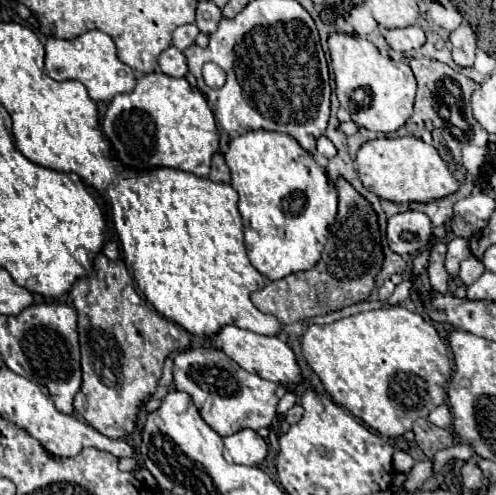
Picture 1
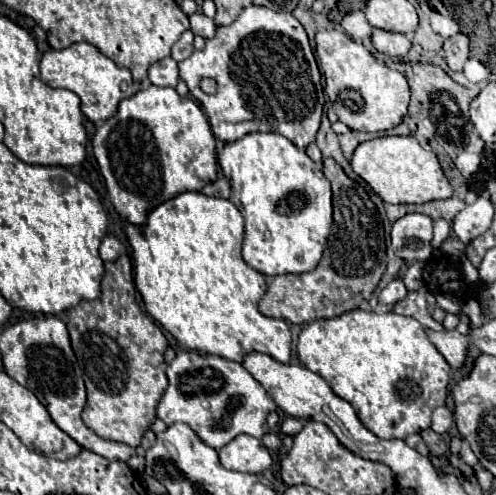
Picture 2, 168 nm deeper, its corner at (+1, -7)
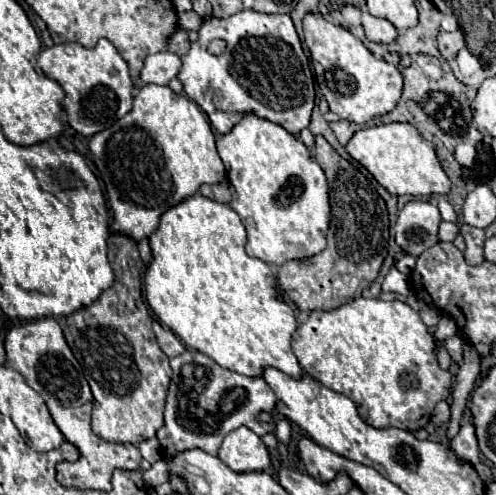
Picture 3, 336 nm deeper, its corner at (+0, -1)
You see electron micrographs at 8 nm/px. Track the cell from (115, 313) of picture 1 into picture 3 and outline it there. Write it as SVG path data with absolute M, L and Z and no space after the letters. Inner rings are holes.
M111 233L109 235L109 263L115 273L115 283L111 289L107 289L91 307L79 309L77 313L69 315L63 325L63 335L67 345L73 349L73 353L79 353L83 373L91 385L93 391L93 431L111 443L131 443L139 445L145 439L155 437L157 429L163 427L163 407L167 397L167 387L171 381L169 369L169 357L159 349L157 339L151 329L151 313L143 301L141 287L143 287L143 265L139 259L137 243L135 239L123 235L123 233Z

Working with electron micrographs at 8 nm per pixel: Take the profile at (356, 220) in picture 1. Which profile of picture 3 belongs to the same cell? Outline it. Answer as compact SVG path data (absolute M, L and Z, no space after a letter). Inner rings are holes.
M315 137L313 153L329 181L331 227L327 235L327 247L311 259L283 263L277 273L277 287L299 309L329 311L353 301L355 297L361 297L363 289L377 279L381 263L387 257L389 215L385 201L377 193L373 181L353 163L343 159L325 141L325 137Z

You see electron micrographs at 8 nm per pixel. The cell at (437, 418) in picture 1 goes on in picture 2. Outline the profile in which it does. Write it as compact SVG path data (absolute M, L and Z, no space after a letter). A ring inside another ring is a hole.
M436 407L432 411L432 429L440 435L446 435L448 429L452 427L452 421L454 421L454 415L448 407Z

